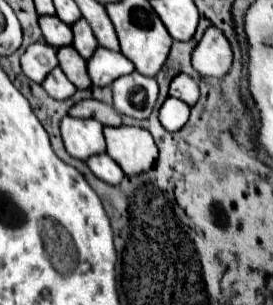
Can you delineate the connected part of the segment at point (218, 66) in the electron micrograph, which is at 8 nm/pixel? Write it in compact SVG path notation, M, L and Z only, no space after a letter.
M210 27L192 53L192 67L202 77L220 79L228 73L230 65L232 65L230 43L226 41L222 31L218 31L216 27Z

